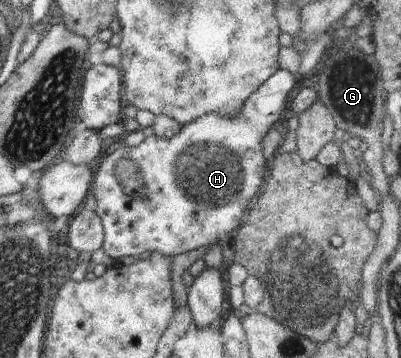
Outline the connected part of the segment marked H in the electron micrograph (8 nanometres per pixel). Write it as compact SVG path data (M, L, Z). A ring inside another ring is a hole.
M278 69L253 92L233 115L209 112L191 123L183 124L180 132L171 139L156 135L146 137L138 146L112 147L112 154L106 156L93 174L92 194L96 198L95 213L100 217L104 229L102 250L117 260L122 256L145 256L157 252L170 257L208 247L230 237L239 227L244 214L256 196L262 191L268 167L262 154L262 140L270 128L277 126L282 110L286 108L288 94L292 92L298 77L287 69ZM128 158L140 168L140 183L146 186L147 199L131 199L124 194L116 179L116 164Z

